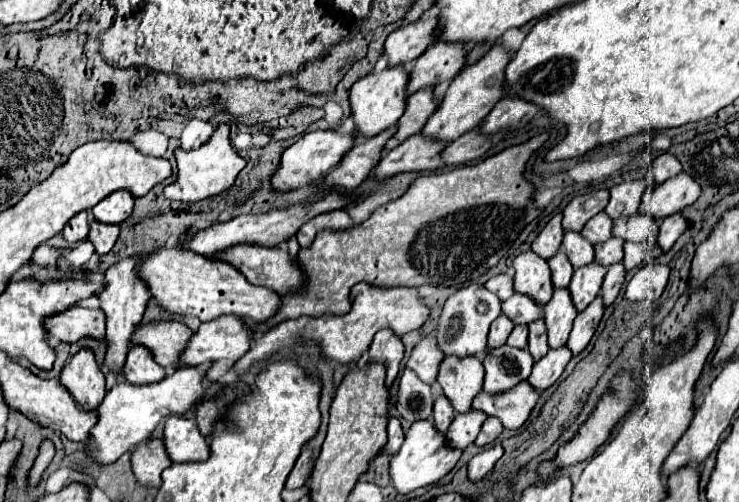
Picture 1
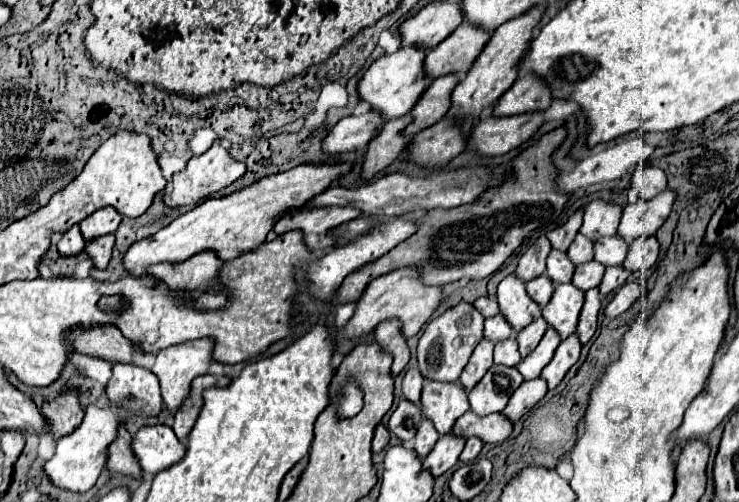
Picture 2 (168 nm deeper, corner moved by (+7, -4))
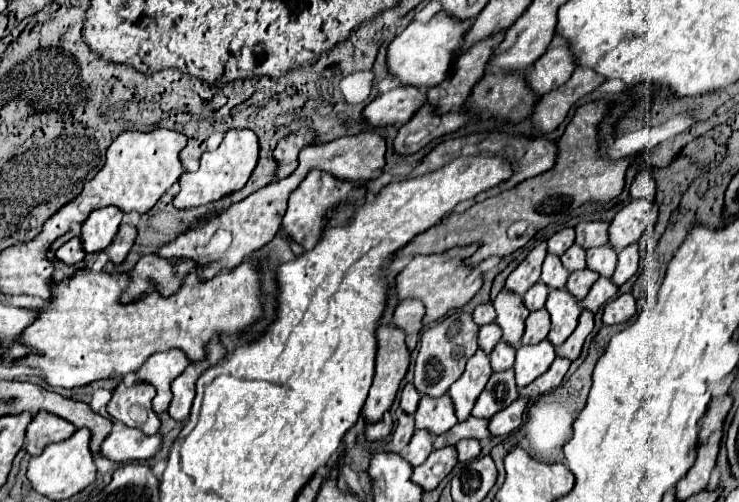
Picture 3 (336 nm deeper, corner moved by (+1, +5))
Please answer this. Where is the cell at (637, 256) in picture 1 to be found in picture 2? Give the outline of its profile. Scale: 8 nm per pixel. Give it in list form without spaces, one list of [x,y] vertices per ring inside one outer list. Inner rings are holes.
[[[617,265],[617,267],[609,267],[609,269],[605,271],[605,277],[603,277],[601,285],[599,285],[601,295],[607,295],[609,291],[621,287],[621,285],[627,281],[629,275],[631,275],[631,271],[625,271],[621,265]]]

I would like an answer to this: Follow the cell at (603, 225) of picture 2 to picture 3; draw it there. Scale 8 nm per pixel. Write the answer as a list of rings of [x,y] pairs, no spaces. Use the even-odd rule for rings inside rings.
[[[581,222],[575,228],[575,244],[583,246],[583,250],[607,244],[607,222]]]

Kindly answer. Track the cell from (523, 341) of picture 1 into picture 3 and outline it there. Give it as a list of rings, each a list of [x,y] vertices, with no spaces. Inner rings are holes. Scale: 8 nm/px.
[[[499,342],[495,346],[495,350],[489,354],[489,362],[491,362],[493,372],[509,370],[513,366],[513,362],[515,362],[515,348],[505,344],[505,342]]]

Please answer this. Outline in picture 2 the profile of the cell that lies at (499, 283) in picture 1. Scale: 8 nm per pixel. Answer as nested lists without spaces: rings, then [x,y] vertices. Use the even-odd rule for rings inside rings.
[[[479,297],[479,299],[475,299],[473,305],[475,305],[485,317],[491,317],[491,315],[497,315],[497,313],[499,313],[497,301],[491,299],[491,297]]]

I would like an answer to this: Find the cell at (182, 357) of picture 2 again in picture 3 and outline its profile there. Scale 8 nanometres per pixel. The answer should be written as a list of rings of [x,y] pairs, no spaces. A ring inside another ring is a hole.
[[[169,350],[169,352],[159,352],[147,358],[147,362],[135,372],[135,382],[151,384],[155,386],[157,394],[153,398],[153,408],[155,414],[161,414],[169,408],[171,402],[171,380],[175,380],[185,368],[189,366],[187,356],[181,350]]]

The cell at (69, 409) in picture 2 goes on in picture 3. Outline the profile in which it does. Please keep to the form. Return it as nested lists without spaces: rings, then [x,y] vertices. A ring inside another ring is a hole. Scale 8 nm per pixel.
[[[39,412],[25,432],[25,450],[31,456],[39,456],[45,446],[53,442],[61,442],[75,432],[75,426],[59,416],[49,412]]]

